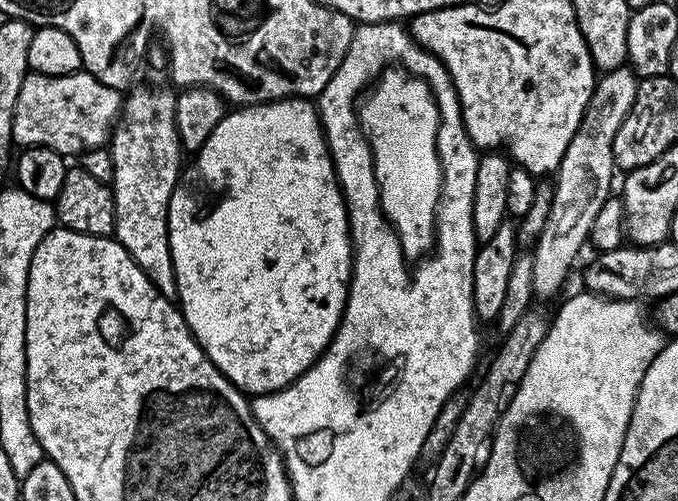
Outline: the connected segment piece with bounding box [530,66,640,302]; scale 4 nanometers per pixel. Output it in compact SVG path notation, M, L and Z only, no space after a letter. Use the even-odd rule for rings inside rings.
M631 67L615 68L603 73L596 81L596 89L582 114L582 122L578 122L578 130L574 130L574 138L570 138L570 146L566 146L566 154L562 154L562 162L556 167L554 179L556 184L552 188L552 205L550 214L546 218L546 226L540 231L540 235L534 241L534 249L531 251L531 258L534 262L534 284L532 295L537 301L548 302L551 296L556 295L564 284L564 279L572 272L576 259L580 256L580 247L589 243L594 217L598 210L602 210L602 202L613 195L612 175L618 172L614 162L614 138L618 135L618 129L622 122L626 122L626 114L636 101L640 80Z

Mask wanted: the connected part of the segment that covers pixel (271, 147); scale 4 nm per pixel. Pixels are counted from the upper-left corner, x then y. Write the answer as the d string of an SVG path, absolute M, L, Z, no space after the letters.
M289 98L237 107L225 114L218 126L214 126L210 138L206 138L193 160L196 161L189 168L187 165L181 171L168 203L168 241L176 275L175 299L180 313L184 315L193 338L202 346L210 362L218 366L221 374L234 387L249 397L277 392L287 384L293 384L328 349L336 333L336 325L344 313L348 283L352 281L354 249L348 234L348 211L344 205L344 195L340 192L340 184L336 181L328 143L324 141L324 127L320 124L317 105L308 98Z

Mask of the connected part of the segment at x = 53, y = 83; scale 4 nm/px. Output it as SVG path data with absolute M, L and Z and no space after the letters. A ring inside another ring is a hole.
M79 71L73 75L50 76L30 72L15 103L12 141L20 148L45 147L65 156L90 148L103 147L122 110L121 91L98 82L93 75Z

